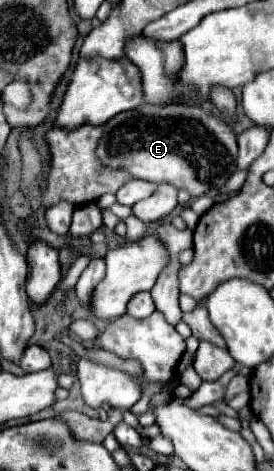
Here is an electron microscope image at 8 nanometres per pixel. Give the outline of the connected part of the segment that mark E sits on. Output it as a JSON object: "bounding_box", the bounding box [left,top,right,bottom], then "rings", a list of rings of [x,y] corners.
{"bounding_box":[97,105,237,197],"rings":[[[141,105],[133,111],[125,111],[115,115],[103,125],[103,141],[99,141],[97,157],[105,167],[125,169],[135,179],[153,181],[153,183],[169,183],[177,189],[187,189],[191,197],[199,197],[209,191],[221,189],[227,179],[237,169],[237,135],[235,131],[221,119],[207,113],[201,107],[179,107],[179,105]]]}

